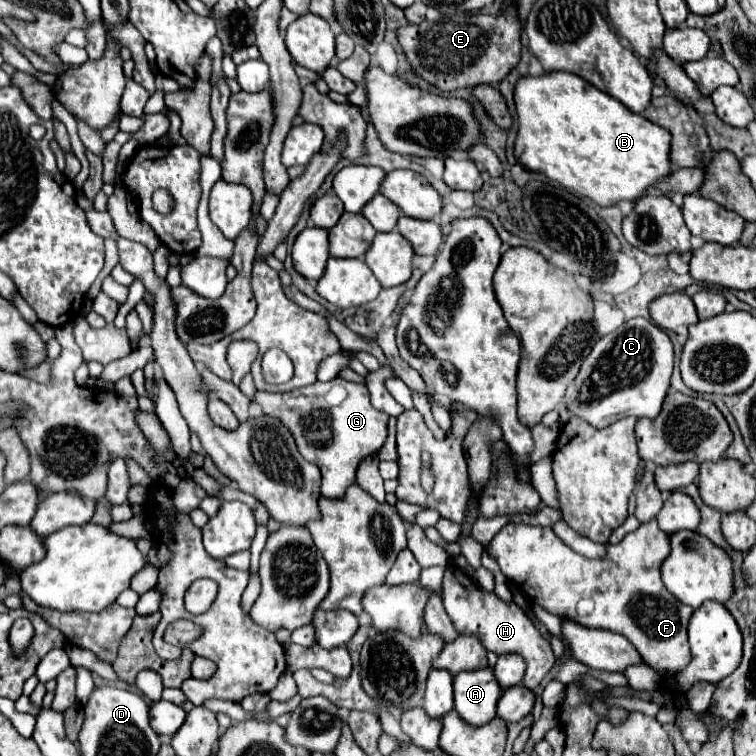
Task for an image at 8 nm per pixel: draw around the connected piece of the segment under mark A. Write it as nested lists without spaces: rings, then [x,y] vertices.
[[[491,667],[457,673],[453,679],[453,689],[455,711],[465,723],[479,727],[495,719],[495,705],[501,697],[501,687]]]

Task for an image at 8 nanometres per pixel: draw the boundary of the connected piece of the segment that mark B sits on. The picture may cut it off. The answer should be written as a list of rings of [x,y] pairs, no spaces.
[[[555,71],[541,77],[521,77],[515,87],[515,105],[519,133],[515,141],[517,161],[529,169],[547,175],[561,183],[565,189],[575,191],[581,197],[589,197],[599,207],[611,207],[623,199],[637,201],[649,187],[671,175],[671,133],[651,123],[643,115],[627,111],[623,103],[595,89],[575,73]]]

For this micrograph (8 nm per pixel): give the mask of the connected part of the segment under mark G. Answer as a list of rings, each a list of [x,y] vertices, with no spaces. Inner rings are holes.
[[[341,377],[329,383],[317,381],[289,393],[255,393],[253,399],[263,407],[263,413],[281,419],[291,429],[301,455],[321,469],[321,495],[325,499],[343,497],[347,487],[355,483],[359,463],[365,457],[375,455],[387,439],[389,415],[371,405],[365,385],[345,381]],[[333,385],[343,385],[347,389],[347,397],[339,405],[329,405],[325,401],[325,393]]]

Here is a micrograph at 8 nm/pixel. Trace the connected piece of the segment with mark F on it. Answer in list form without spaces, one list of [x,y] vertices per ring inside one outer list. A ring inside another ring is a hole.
[[[655,519],[641,523],[617,545],[607,543],[607,559],[587,559],[567,547],[551,527],[539,525],[505,525],[487,545],[487,553],[531,603],[583,627],[609,629],[627,637],[643,661],[659,675],[677,675],[689,665],[687,623],[693,609],[679,603],[663,587],[659,567],[669,555],[669,535],[659,531]],[[583,597],[593,601],[593,609],[587,615],[577,611]]]

